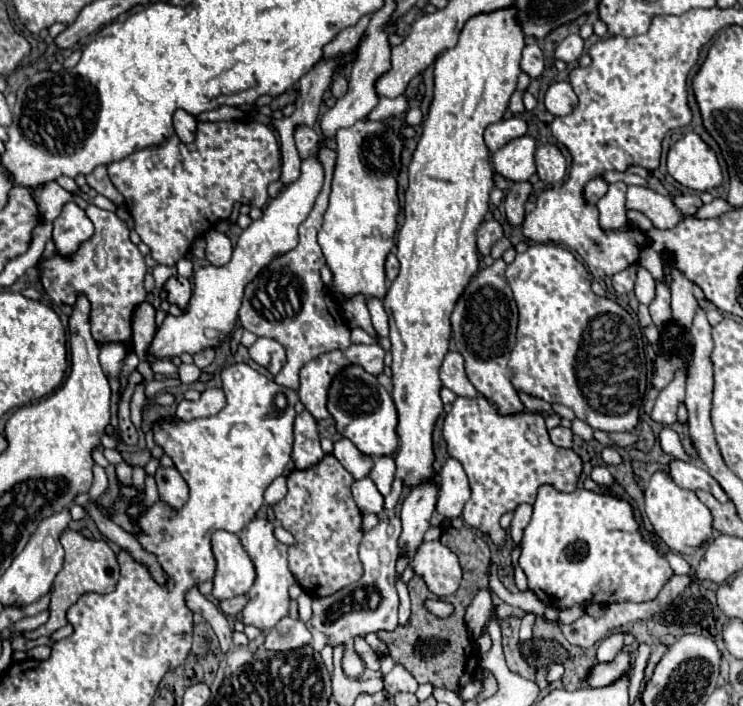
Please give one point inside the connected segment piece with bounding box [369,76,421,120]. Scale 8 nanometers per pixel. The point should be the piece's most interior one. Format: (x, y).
(387, 108)

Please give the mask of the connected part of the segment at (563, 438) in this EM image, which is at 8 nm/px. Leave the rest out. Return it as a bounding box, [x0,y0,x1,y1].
[549,426,573,448]

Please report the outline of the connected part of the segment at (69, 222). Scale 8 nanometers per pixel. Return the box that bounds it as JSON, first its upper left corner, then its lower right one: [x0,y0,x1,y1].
[53,202,93,256]

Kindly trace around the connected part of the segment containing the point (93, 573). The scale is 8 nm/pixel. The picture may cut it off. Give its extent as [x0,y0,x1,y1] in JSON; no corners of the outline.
[23,530,119,638]

